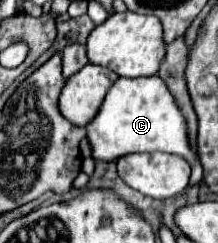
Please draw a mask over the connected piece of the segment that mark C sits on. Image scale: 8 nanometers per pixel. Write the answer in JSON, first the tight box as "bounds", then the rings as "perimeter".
{"bounds":[86,75,202,185],"perimeter":[[[156,75],[136,79],[118,77],[108,89],[96,117],[86,125],[86,139],[90,143],[94,161],[110,163],[128,153],[176,153],[192,163],[190,185],[198,185],[202,181],[202,167],[190,147],[182,111],[176,107],[176,101],[166,83]]]}

